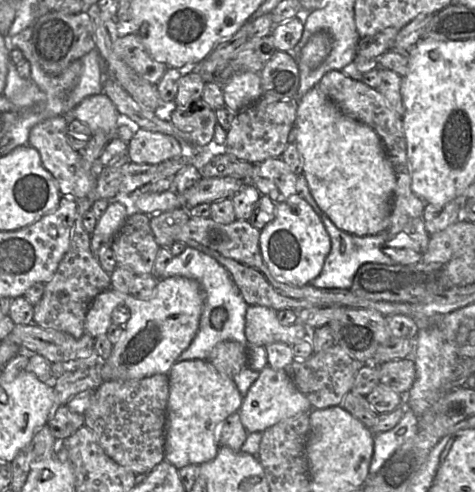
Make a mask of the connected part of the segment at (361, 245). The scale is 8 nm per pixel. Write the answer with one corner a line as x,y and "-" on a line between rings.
304,173
297,176
296,183
297,193
304,198
315,212
320,216
331,241
331,249
327,255
322,271
318,277
311,281
311,285
317,288
341,288
350,289
355,273
357,270
366,263
377,263
392,265
395,264
393,260
387,256
383,251
382,247
387,239
387,231
375,235
366,236
356,236
344,232
337,228
337,226
332,222
332,220
323,212
319,207
315,199
313,198
306,177

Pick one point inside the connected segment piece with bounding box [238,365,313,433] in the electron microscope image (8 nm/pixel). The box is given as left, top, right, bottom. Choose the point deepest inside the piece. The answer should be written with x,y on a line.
273,397

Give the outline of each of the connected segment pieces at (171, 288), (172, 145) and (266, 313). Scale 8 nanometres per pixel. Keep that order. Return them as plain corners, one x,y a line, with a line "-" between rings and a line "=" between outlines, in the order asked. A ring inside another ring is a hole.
172,276
159,279
155,293
148,299
137,299
111,287
99,293
90,305
85,318
85,331
93,338
105,335
111,325
113,310
120,304
130,310
130,318
124,325
121,339
102,365
106,380
136,380
154,374
167,374
179,355
194,339
204,306
204,291
194,279
=
135,127
127,143
128,158
138,164
158,164
181,156
177,139
157,131
=
249,305
245,315
245,335
248,344
266,346
270,343
283,342
293,345
308,338
310,328
299,319
291,325
282,325
277,312
262,305

